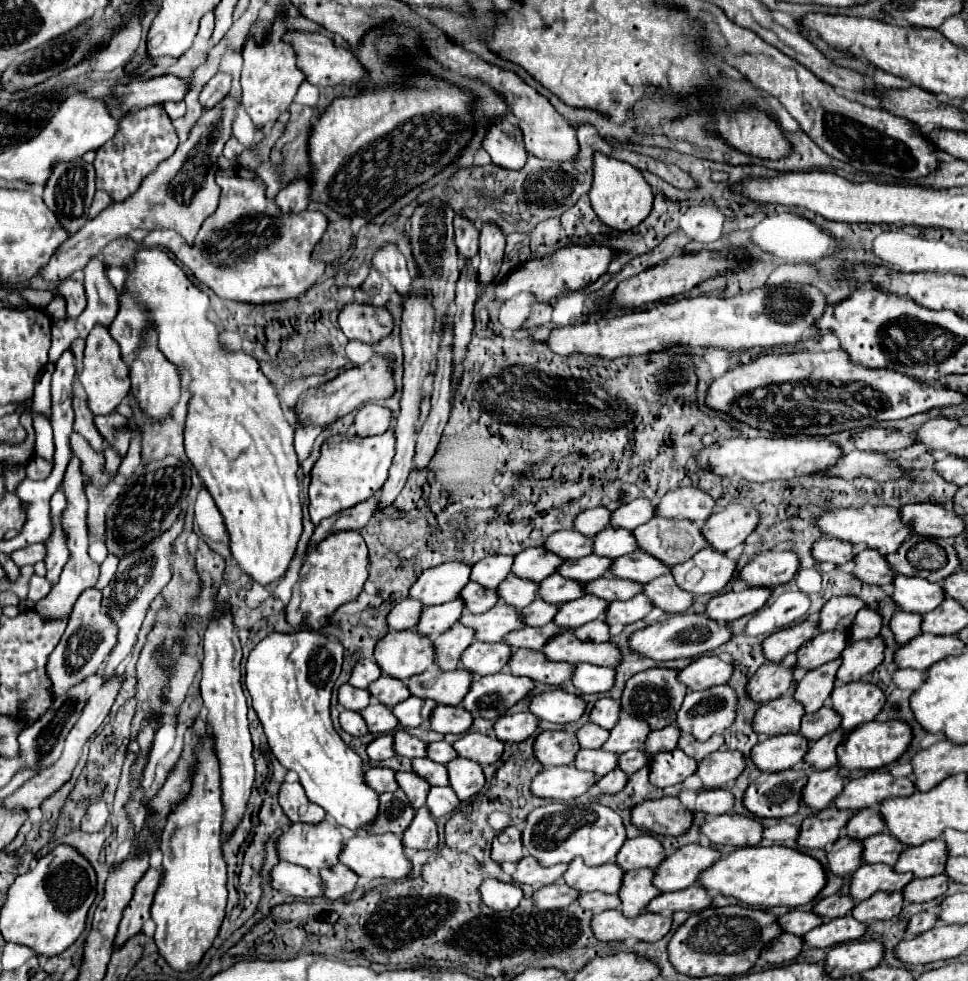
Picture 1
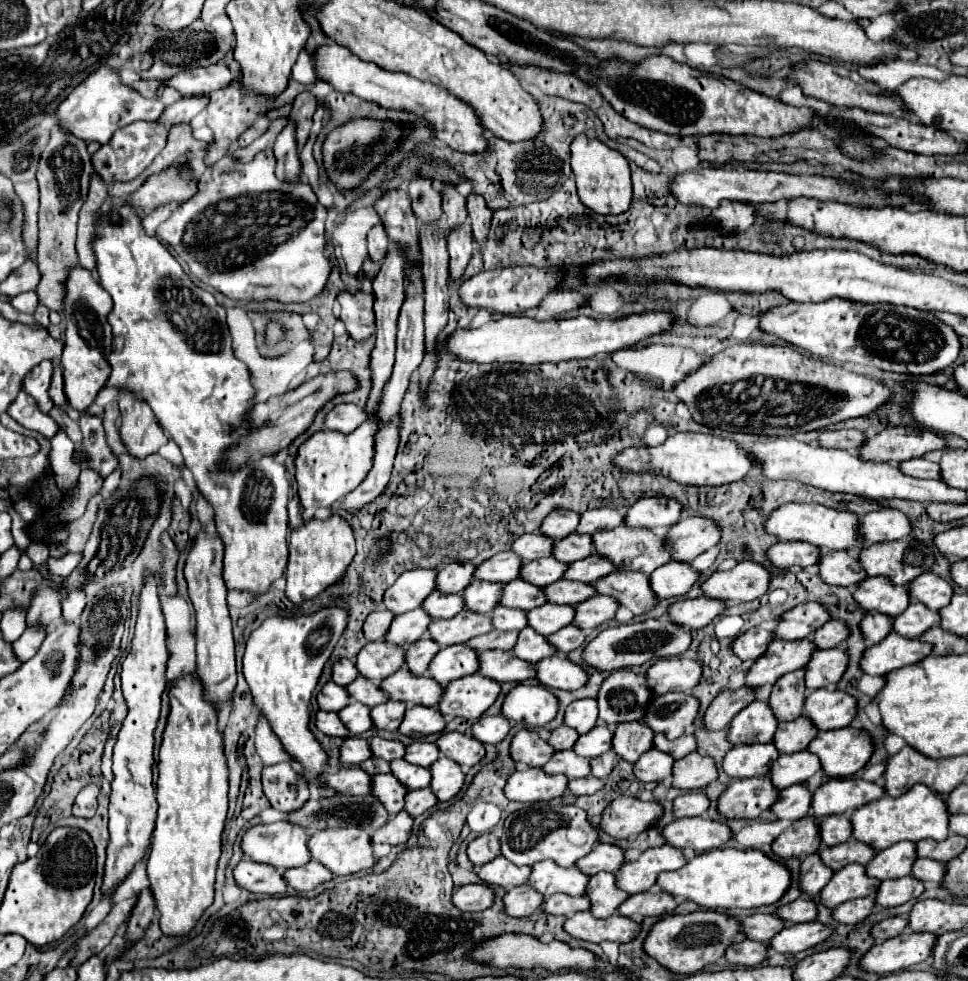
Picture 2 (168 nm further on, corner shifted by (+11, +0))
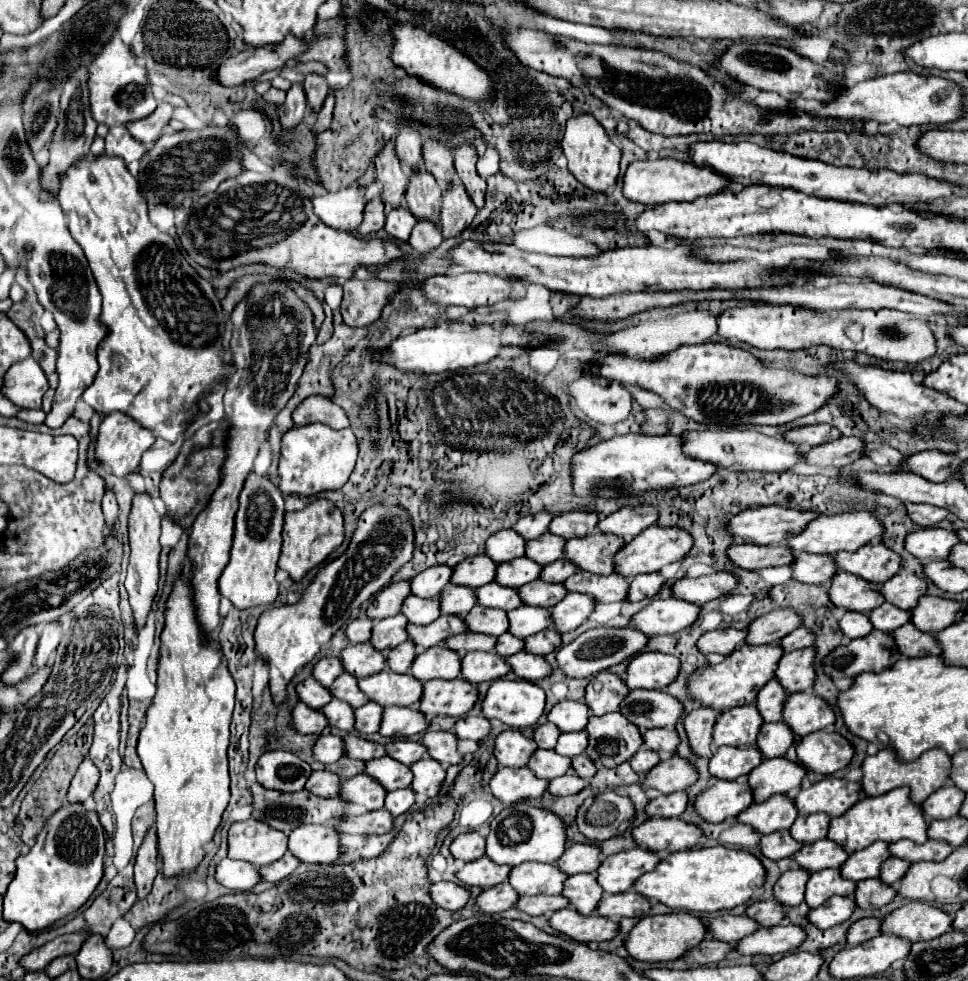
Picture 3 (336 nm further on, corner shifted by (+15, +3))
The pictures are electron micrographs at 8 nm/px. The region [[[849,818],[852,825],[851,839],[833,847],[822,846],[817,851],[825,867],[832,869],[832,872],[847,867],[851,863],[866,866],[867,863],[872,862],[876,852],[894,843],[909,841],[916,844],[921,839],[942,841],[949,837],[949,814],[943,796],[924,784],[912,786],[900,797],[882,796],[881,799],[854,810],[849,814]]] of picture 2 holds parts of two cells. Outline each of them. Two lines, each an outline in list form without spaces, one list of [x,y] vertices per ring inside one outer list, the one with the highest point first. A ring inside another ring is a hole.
[[[924,784],[912,786],[900,797],[882,796],[854,810],[849,818],[852,825],[851,838],[870,845],[876,852],[903,841],[916,844],[921,839],[942,841],[949,837],[949,814],[943,796]]]
[[[853,838],[833,847],[822,846],[822,848],[817,851],[817,855],[820,856],[825,867],[832,869],[832,872],[847,867],[847,865],[851,863],[866,866],[867,863],[872,862],[874,854],[876,854],[876,851],[873,847],[855,841]]]

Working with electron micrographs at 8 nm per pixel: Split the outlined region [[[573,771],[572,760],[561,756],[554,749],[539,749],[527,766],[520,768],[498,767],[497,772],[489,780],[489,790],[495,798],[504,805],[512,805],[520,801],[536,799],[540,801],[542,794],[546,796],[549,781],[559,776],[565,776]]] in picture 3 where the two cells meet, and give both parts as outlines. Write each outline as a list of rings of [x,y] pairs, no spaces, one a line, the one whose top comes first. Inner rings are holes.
[[[554,749],[537,750],[527,766],[531,767],[532,772],[537,777],[548,781],[573,771],[572,760],[566,756],[561,756]]]
[[[498,767],[489,780],[489,790],[504,805],[536,799],[546,796],[549,781],[537,777],[531,767]]]

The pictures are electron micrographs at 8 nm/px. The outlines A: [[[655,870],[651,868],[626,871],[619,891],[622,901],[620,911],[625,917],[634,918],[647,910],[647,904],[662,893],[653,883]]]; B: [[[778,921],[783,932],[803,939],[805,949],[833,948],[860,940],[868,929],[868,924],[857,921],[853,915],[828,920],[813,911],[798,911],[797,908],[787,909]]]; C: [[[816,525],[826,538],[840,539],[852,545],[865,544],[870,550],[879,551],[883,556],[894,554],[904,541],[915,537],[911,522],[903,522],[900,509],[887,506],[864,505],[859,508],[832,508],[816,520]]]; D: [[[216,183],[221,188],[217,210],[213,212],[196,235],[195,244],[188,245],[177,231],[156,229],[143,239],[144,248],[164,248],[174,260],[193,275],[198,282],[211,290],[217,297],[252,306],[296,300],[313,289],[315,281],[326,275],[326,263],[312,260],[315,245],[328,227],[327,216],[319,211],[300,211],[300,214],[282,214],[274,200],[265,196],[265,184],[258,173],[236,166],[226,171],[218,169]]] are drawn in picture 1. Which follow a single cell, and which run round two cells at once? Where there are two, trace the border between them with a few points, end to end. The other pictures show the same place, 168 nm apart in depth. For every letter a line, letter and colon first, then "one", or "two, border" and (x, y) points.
A: one
B: two, border (828, 920), (809, 930), (802, 938)
C: one
D: one

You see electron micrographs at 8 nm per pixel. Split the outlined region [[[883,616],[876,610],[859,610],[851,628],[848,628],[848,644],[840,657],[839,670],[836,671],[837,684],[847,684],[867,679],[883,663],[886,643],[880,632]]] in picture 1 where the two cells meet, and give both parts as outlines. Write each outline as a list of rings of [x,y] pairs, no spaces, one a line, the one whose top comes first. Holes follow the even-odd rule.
[[[865,607],[859,610],[851,628],[848,628],[848,640],[855,642],[878,637],[883,623],[883,616],[878,611]]]
[[[883,637],[848,642],[840,657],[839,670],[836,671],[837,684],[847,684],[867,679],[883,663],[886,643]]]

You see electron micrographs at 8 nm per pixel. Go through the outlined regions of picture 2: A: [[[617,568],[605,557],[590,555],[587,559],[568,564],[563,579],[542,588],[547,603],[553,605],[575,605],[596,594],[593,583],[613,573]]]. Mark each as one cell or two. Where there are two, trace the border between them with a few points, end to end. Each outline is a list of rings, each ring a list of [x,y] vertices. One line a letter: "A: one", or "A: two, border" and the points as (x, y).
A: two, border (563, 578), (578, 580), (592, 584)

